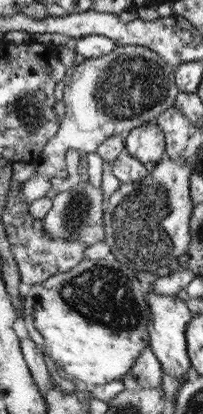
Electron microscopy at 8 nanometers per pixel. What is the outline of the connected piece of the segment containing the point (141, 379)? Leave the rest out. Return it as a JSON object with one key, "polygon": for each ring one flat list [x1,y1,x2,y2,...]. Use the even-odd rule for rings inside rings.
{"polygon":[[146,346,136,361,122,377,124,390,138,391,148,388,156,388,161,385,162,370,160,363,152,354,149,346]]}

